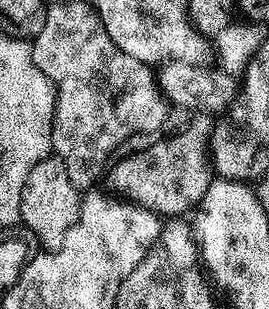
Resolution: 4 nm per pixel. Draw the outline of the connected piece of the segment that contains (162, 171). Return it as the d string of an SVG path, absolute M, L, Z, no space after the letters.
M209 113L200 114L191 116L178 131L173 131L170 135L162 134L157 137L162 139L157 139L130 155L122 154L108 168L109 183L114 187L112 190L126 200L156 211L161 217L181 217L184 216L181 215L184 211L189 211L192 207L194 210L200 204L201 198L209 192L210 185L215 182L211 162L214 116Z

